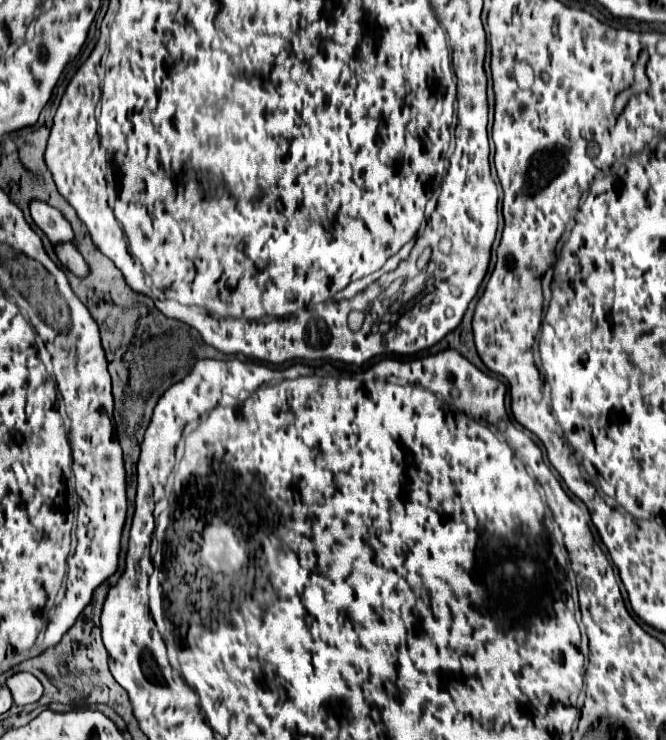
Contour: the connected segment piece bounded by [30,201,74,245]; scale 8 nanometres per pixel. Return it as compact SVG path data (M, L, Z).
M34 201L34 203L30 203L30 213L32 213L34 223L46 233L46 237L50 239L52 245L74 241L74 231L58 209L54 209L42 201Z

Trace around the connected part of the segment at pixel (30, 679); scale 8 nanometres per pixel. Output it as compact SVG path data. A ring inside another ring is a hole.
M16 673L6 681L6 685L10 687L16 705L36 703L44 693L42 683L32 673Z

